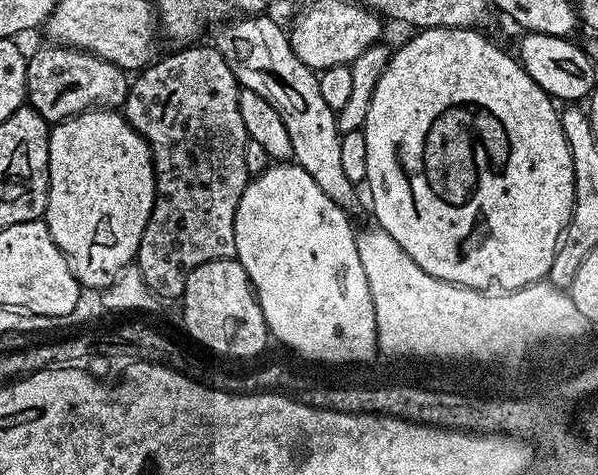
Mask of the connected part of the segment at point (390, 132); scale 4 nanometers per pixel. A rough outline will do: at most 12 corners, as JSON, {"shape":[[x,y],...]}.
{"shape":[[478,29],[387,59],[378,229],[471,290],[542,282],[559,110]]}

